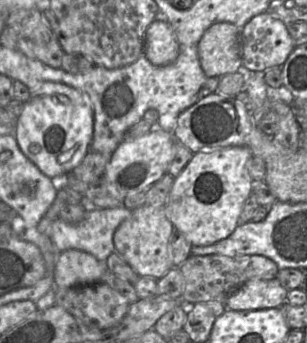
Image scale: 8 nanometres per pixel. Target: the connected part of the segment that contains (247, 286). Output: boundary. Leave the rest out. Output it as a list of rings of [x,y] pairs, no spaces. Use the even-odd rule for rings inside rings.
[[[278,278],[271,280],[251,279],[235,290],[225,301],[226,309],[235,311],[244,310],[262,310],[269,308],[278,308],[286,303],[286,297],[289,290],[284,288]]]

